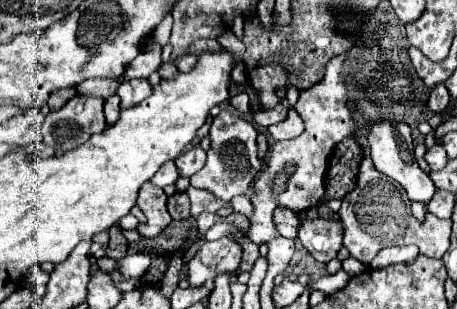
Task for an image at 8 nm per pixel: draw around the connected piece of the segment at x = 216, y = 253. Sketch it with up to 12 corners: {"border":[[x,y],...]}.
{"border":[[227,234],[189,260],[189,284],[235,272],[241,238]]}

